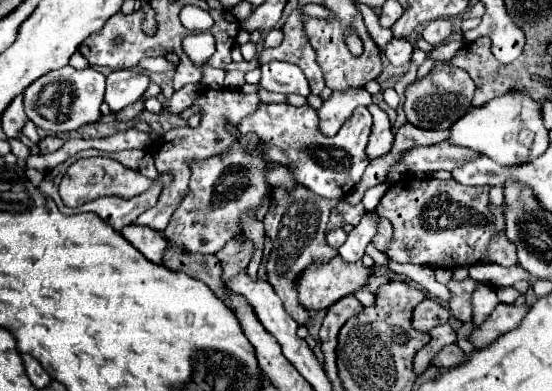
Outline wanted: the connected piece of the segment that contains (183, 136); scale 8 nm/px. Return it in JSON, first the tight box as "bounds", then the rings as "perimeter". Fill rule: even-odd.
{"bounds":[134,88,260,232],"perimeter":[[[222,88],[222,90],[204,90],[200,94],[200,98],[194,102],[192,108],[184,110],[184,116],[192,116],[196,112],[202,114],[202,122],[198,128],[172,128],[168,130],[158,142],[156,148],[152,148],[152,158],[154,158],[154,166],[160,174],[172,174],[172,182],[162,190],[158,204],[150,210],[146,210],[144,214],[140,214],[136,218],[134,224],[138,226],[148,226],[156,232],[162,232],[168,222],[170,222],[170,214],[172,210],[178,206],[178,202],[182,202],[182,198],[186,196],[188,190],[188,180],[190,180],[190,168],[188,162],[192,158],[208,158],[214,154],[220,154],[222,150],[228,150],[228,146],[234,144],[234,138],[226,132],[226,122],[238,124],[246,114],[252,114],[260,104],[258,94],[244,94],[242,90],[234,90],[234,88]]]}

